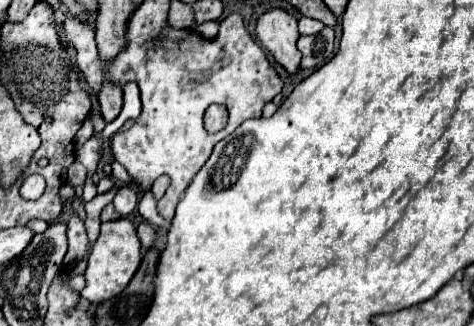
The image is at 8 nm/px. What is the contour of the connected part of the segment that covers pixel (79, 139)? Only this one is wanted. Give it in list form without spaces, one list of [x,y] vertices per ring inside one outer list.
[[[87,117],[73,140],[75,151],[77,151],[93,135],[94,128],[91,122],[91,118]]]

